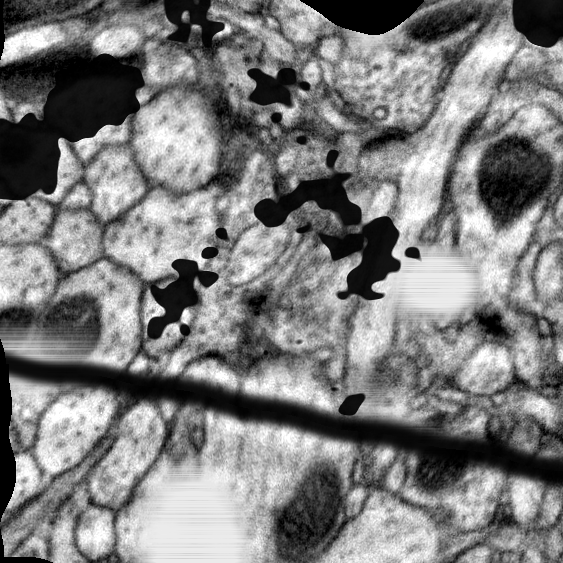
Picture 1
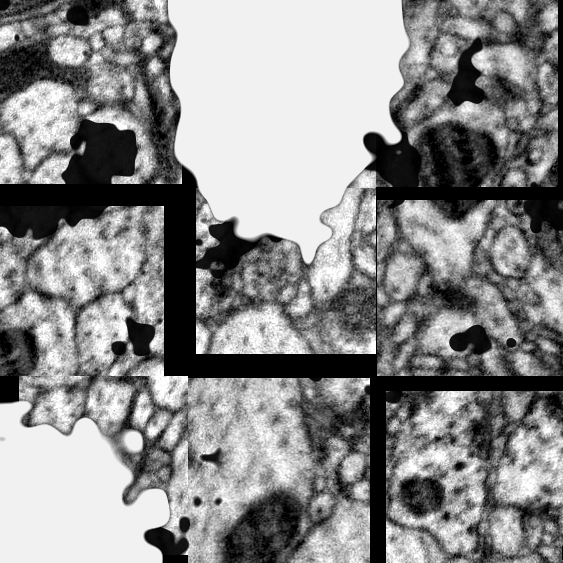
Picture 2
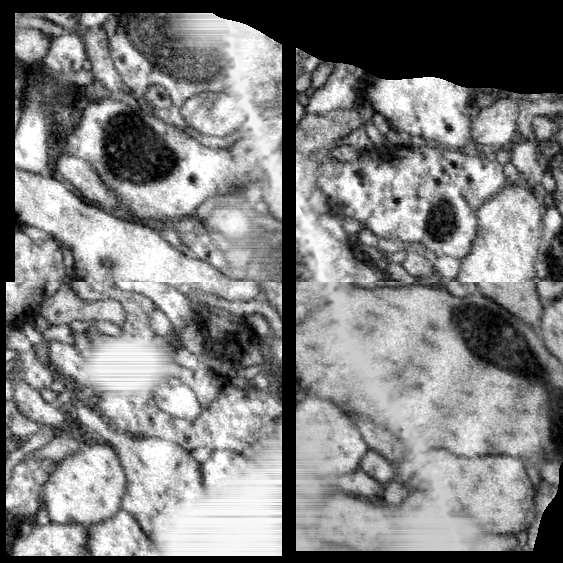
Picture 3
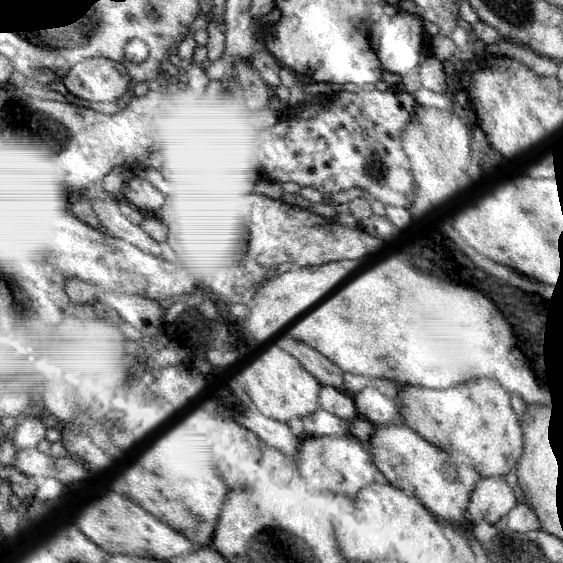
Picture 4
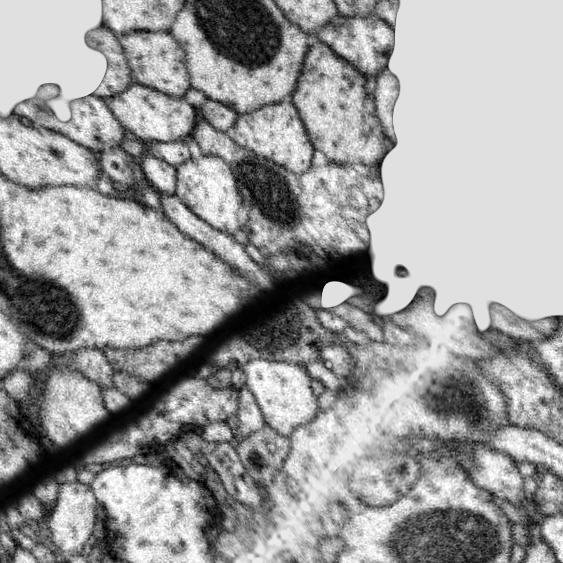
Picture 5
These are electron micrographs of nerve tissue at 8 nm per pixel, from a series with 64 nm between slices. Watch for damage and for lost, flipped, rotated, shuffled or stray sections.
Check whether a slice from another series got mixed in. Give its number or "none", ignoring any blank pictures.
none

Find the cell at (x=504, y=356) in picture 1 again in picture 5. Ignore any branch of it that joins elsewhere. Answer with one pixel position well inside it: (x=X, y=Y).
(x=283, y=393)

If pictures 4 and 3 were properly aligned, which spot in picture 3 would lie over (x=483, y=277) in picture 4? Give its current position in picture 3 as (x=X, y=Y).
(x=542, y=372)

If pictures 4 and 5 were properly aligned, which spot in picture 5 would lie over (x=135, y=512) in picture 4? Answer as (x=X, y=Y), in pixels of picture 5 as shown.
(x=361, y=61)

